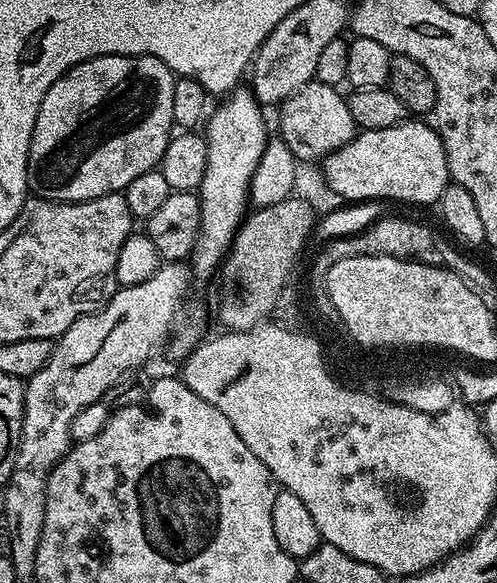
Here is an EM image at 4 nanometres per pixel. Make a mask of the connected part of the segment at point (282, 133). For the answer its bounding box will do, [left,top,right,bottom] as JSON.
[279,81,358,161]

